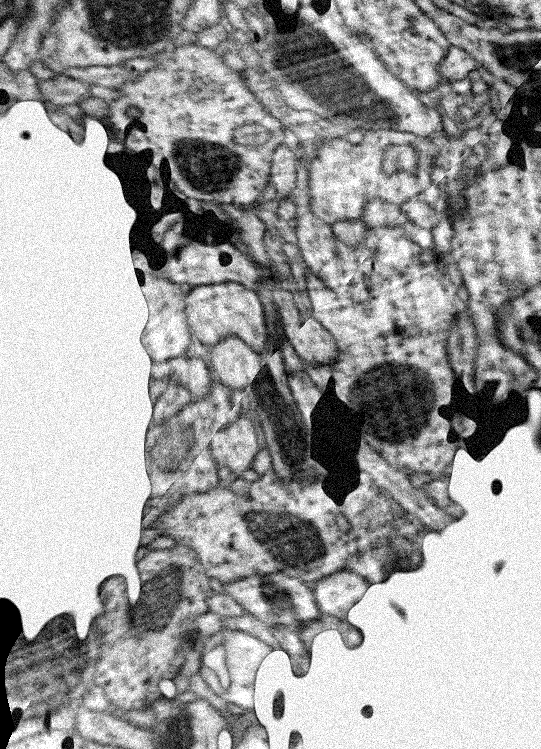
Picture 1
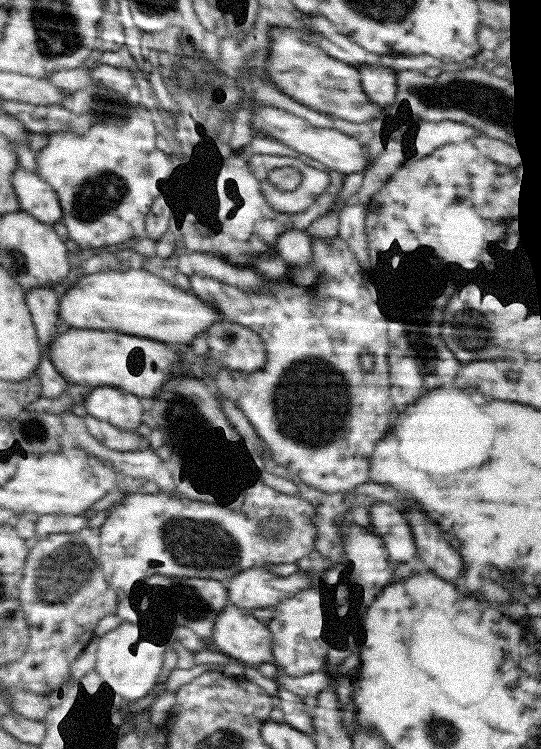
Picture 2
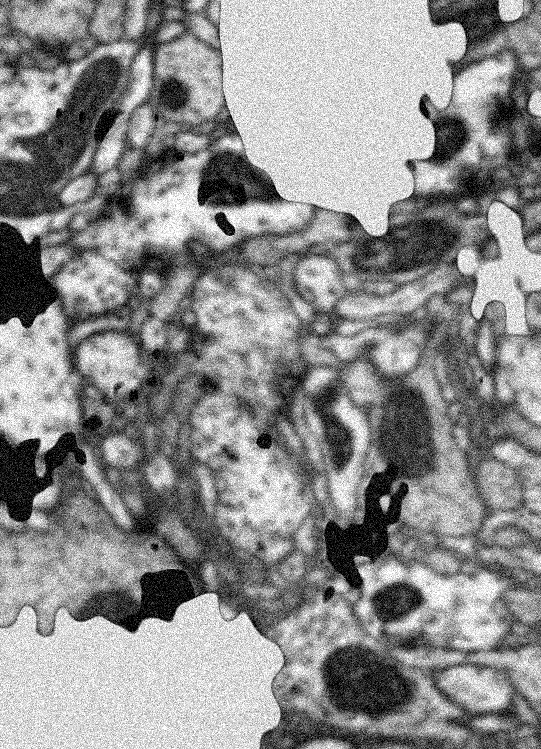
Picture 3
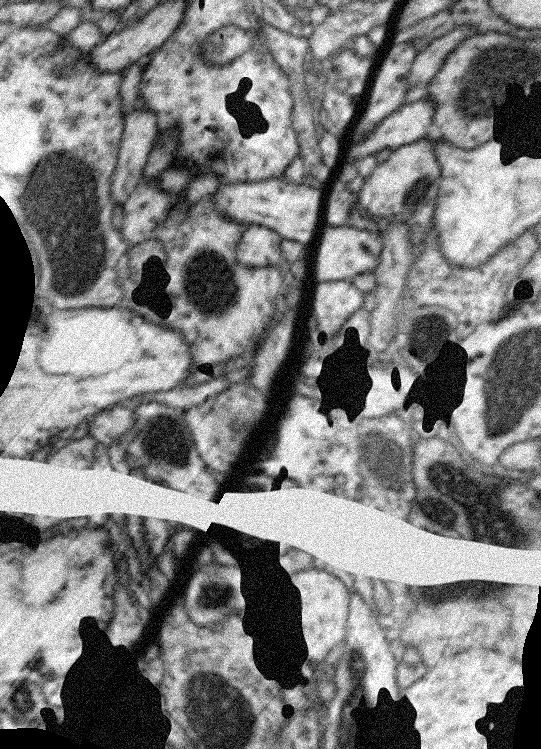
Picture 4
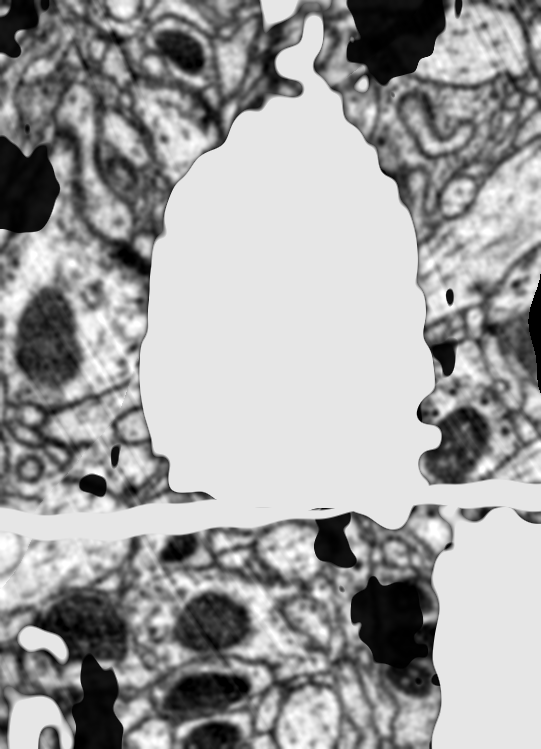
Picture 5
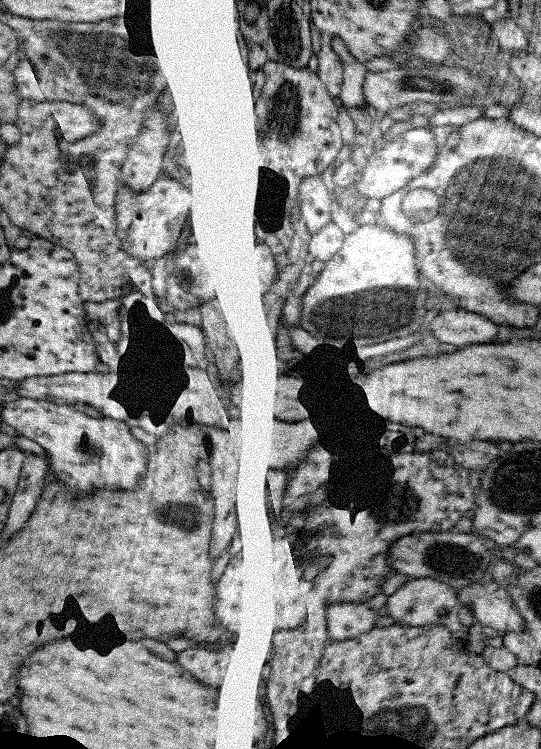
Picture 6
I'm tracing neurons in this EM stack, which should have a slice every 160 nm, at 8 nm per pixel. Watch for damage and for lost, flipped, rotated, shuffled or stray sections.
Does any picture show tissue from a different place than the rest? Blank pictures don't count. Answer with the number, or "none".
3

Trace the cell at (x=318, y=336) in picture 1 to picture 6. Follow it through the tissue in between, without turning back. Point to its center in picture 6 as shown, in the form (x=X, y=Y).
(x=461, y=328)

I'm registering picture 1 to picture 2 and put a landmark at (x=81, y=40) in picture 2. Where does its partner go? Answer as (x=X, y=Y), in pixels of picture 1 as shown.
(x=164, y=36)

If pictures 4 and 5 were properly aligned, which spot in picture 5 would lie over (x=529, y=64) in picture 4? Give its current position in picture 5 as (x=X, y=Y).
(x=435, y=181)

